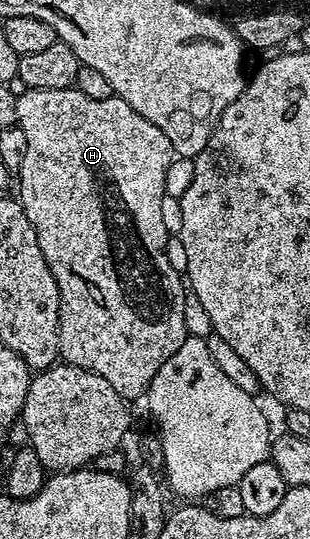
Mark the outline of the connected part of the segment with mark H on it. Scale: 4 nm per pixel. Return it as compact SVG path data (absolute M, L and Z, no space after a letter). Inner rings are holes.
M76 88L71 90L27 90L17 98L17 103L19 104L17 125L21 126L23 132L27 135L27 153L25 153L23 164L19 171L19 177L21 177L19 201L21 207L25 210L27 220L31 220L31 228L35 228L35 236L39 240L39 248L43 252L43 260L47 260L47 268L51 268L51 276L55 276L55 284L59 288L59 328L57 329L59 344L57 349L60 357L70 366L78 366L87 372L95 372L95 376L103 376L103 380L107 380L107 384L111 384L111 388L115 388L115 392L119 392L121 398L134 400L133 398L139 397L140 394L142 397L148 391L151 380L155 380L155 372L159 372L159 368L163 368L163 364L167 364L167 360L171 360L171 356L175 356L175 352L179 352L179 344L183 344L183 340L187 337L184 326L184 300L187 286L179 273L178 267L177 270L173 267L173 262L169 259L168 252L165 251L165 245L171 241L171 235L167 228L163 226L162 219L162 201L165 196L167 168L173 163L175 157L173 145L167 140L167 136L163 136L163 132L159 132L159 128L155 128L155 124L151 124L151 120L143 120L143 116L139 116L139 112L135 112L135 108L131 108L131 104L127 104L122 98L116 96L107 100L91 100L91 96L83 96L83 92L79 92Z

